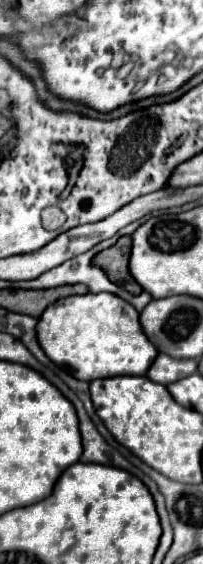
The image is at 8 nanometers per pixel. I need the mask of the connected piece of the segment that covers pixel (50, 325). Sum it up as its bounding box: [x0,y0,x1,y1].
[35,292,157,382]

